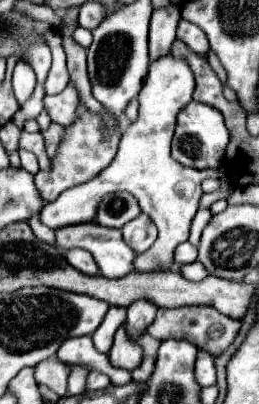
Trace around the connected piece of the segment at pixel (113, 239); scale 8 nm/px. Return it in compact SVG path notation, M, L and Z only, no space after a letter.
M92 222L78 226L64 226L56 230L56 246L62 250L86 248L100 266L100 274L106 278L122 278L134 268L134 250L122 240L122 232L116 228L98 226Z

